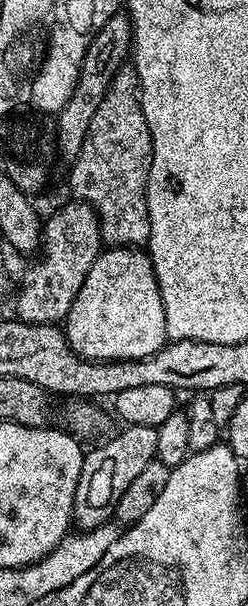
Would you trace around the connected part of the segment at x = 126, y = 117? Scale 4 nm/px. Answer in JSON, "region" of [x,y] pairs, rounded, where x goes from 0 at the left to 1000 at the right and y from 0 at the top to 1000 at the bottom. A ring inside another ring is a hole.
{"region":[[[496,107],[468,120],[452,140],[435,140],[435,153],[419,153],[419,167],[403,167],[403,180],[387,180],[355,206],[355,226],[339,226],[339,239],[323,239],[323,252],[278,271],[282,315],[298,320],[286,323],[379,345],[395,355],[411,399],[431,409],[552,408],[573,411],[601,403],[605,360],[597,358],[589,307],[597,305],[597,279],[609,272],[613,226],[597,213],[597,200],[581,200],[573,158],[556,155],[556,122],[536,109]]]}

